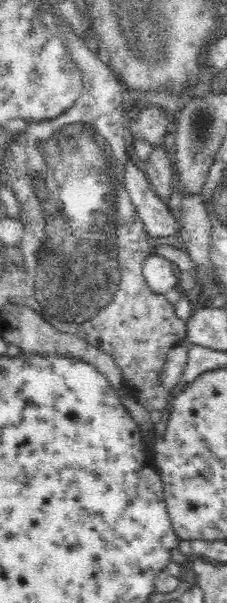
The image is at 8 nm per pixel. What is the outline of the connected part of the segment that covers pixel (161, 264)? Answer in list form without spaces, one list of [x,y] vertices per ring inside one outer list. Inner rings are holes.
[[[153,252],[147,257],[143,269],[148,284],[155,292],[167,294],[172,289],[178,288],[180,277],[177,265],[163,254]]]

